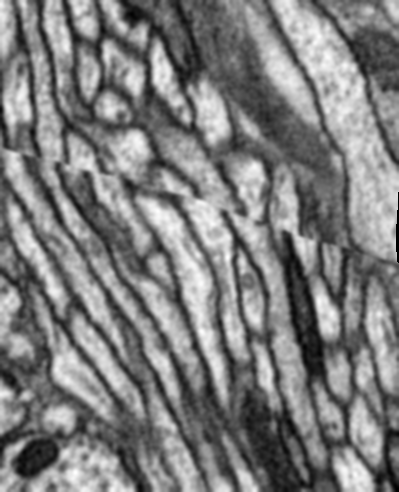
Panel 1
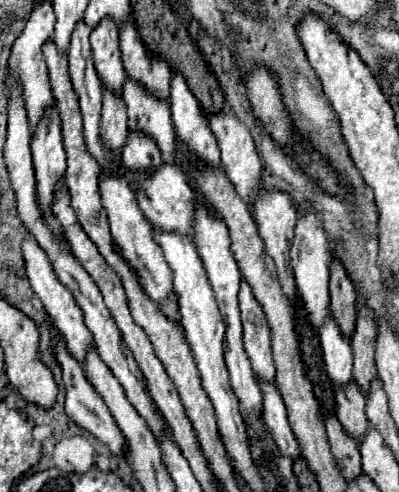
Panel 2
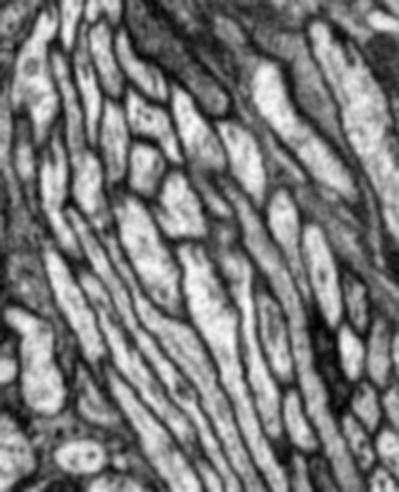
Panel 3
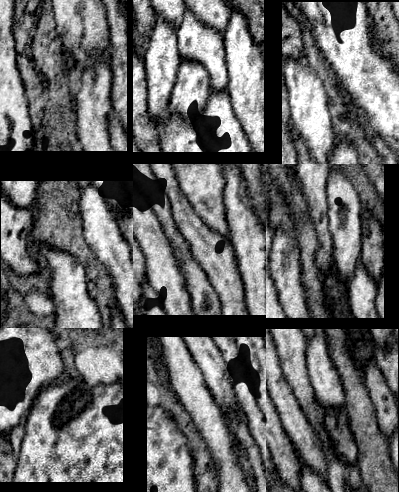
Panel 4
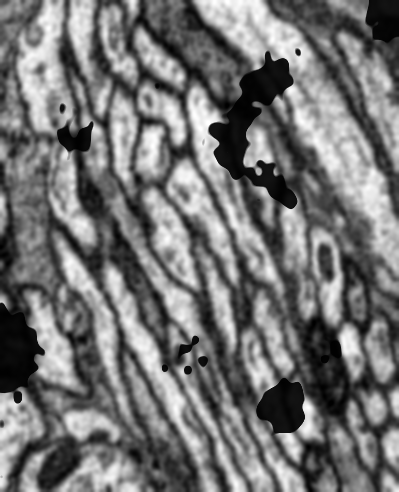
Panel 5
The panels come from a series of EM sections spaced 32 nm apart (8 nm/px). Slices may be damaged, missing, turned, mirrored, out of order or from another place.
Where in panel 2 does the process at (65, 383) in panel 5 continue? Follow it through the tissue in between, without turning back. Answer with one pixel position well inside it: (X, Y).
(17, 336)

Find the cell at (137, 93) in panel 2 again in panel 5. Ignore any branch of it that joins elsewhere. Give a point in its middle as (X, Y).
(155, 103)

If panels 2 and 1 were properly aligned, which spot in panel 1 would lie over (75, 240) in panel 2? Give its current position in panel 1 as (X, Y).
(62, 204)

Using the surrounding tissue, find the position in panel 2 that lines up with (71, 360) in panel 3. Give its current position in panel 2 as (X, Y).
(60, 357)

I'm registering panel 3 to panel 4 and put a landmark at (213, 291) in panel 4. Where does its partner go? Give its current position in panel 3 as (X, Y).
(187, 377)

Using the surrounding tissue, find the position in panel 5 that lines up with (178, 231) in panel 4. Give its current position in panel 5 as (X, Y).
(146, 288)

